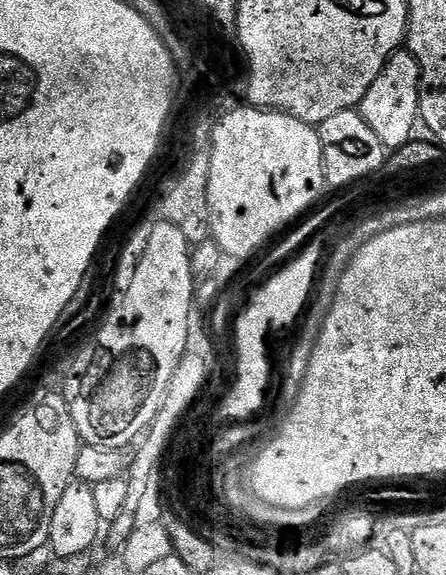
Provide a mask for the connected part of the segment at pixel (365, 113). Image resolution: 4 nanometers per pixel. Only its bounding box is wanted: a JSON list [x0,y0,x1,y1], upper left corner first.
[358,50,420,150]

